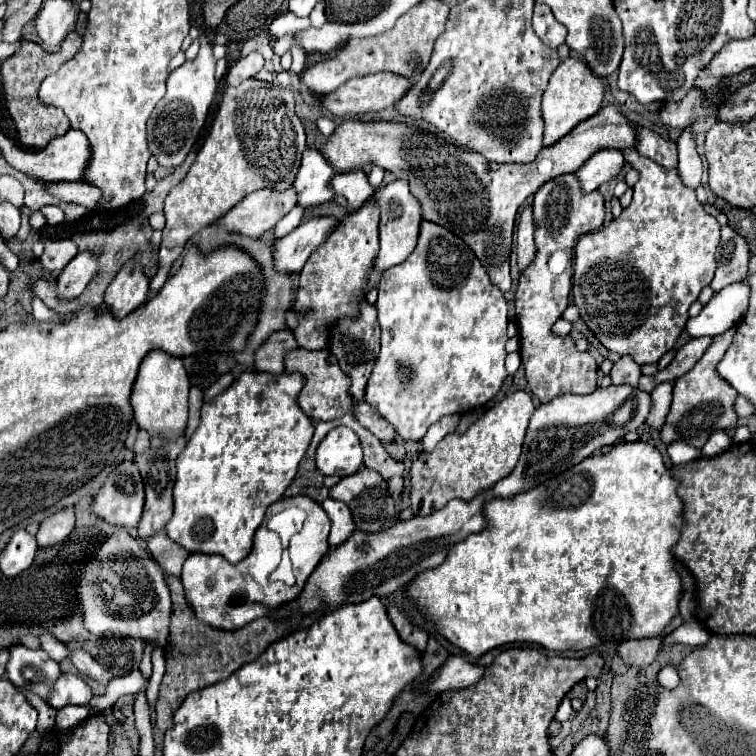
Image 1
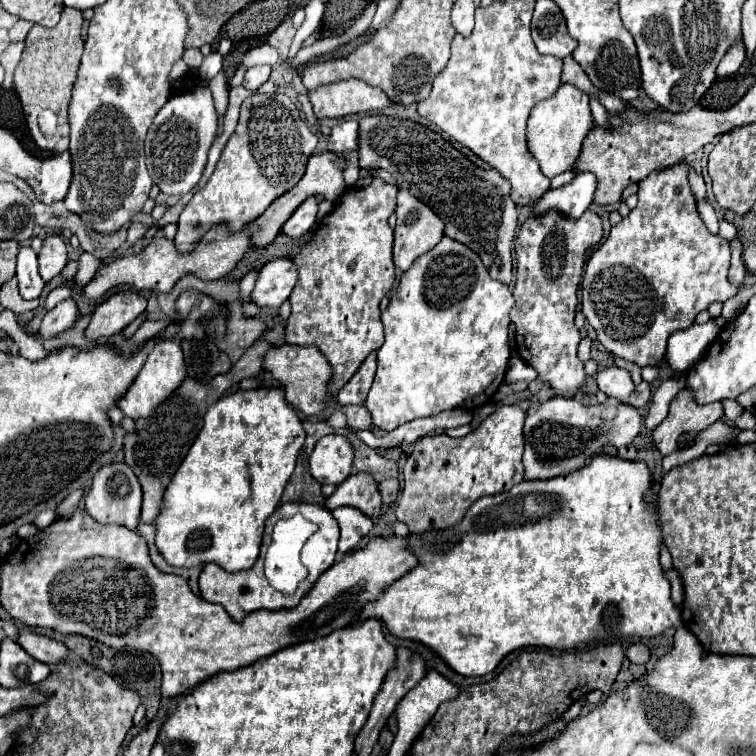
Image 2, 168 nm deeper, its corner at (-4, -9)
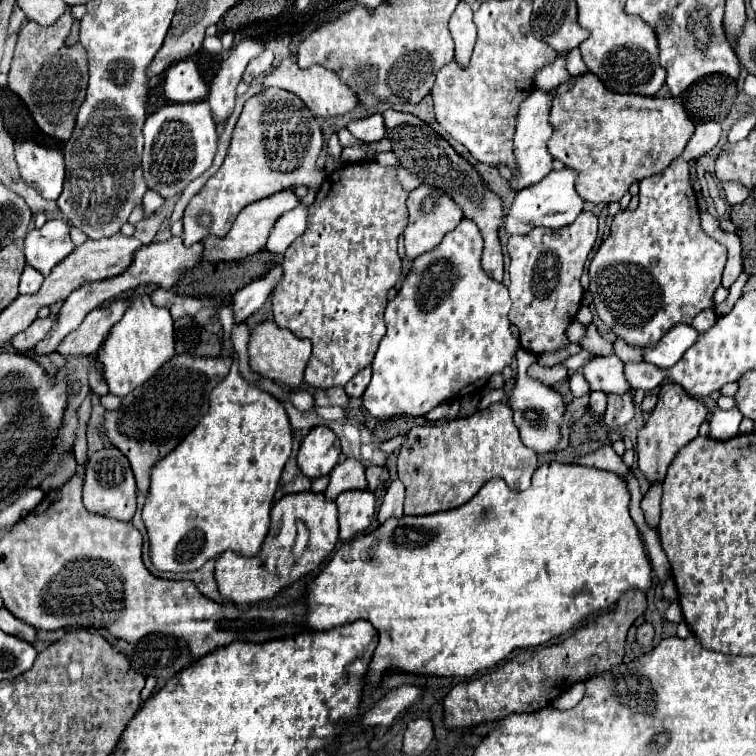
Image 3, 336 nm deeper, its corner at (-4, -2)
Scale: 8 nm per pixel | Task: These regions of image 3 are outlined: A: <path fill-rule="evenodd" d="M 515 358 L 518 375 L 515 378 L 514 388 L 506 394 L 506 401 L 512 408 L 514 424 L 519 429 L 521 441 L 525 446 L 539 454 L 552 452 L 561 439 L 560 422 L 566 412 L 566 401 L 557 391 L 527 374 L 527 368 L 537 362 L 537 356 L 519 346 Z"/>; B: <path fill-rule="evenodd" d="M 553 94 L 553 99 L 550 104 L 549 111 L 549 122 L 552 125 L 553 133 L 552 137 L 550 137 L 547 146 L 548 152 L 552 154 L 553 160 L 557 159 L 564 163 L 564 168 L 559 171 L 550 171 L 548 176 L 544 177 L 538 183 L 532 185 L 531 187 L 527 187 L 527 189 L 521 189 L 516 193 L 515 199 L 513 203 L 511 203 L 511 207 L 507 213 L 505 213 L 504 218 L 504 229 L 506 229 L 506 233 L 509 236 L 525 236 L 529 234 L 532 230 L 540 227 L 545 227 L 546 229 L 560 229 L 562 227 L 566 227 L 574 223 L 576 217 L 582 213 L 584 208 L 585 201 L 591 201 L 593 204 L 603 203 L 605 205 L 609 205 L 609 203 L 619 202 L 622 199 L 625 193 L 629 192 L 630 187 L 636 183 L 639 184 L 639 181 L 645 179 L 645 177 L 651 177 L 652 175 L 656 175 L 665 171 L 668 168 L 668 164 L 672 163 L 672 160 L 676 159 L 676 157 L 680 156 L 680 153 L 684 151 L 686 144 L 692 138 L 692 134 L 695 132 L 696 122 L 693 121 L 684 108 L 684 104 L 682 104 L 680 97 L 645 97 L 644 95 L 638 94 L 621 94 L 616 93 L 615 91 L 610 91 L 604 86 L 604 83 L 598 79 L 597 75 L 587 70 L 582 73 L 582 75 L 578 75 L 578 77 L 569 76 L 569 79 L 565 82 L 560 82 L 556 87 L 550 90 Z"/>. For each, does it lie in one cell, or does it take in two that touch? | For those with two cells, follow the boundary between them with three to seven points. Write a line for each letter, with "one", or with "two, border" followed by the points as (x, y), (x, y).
A: one
B: two, border (564, 166), (569, 166), (576, 172), (574, 188), (584, 202)

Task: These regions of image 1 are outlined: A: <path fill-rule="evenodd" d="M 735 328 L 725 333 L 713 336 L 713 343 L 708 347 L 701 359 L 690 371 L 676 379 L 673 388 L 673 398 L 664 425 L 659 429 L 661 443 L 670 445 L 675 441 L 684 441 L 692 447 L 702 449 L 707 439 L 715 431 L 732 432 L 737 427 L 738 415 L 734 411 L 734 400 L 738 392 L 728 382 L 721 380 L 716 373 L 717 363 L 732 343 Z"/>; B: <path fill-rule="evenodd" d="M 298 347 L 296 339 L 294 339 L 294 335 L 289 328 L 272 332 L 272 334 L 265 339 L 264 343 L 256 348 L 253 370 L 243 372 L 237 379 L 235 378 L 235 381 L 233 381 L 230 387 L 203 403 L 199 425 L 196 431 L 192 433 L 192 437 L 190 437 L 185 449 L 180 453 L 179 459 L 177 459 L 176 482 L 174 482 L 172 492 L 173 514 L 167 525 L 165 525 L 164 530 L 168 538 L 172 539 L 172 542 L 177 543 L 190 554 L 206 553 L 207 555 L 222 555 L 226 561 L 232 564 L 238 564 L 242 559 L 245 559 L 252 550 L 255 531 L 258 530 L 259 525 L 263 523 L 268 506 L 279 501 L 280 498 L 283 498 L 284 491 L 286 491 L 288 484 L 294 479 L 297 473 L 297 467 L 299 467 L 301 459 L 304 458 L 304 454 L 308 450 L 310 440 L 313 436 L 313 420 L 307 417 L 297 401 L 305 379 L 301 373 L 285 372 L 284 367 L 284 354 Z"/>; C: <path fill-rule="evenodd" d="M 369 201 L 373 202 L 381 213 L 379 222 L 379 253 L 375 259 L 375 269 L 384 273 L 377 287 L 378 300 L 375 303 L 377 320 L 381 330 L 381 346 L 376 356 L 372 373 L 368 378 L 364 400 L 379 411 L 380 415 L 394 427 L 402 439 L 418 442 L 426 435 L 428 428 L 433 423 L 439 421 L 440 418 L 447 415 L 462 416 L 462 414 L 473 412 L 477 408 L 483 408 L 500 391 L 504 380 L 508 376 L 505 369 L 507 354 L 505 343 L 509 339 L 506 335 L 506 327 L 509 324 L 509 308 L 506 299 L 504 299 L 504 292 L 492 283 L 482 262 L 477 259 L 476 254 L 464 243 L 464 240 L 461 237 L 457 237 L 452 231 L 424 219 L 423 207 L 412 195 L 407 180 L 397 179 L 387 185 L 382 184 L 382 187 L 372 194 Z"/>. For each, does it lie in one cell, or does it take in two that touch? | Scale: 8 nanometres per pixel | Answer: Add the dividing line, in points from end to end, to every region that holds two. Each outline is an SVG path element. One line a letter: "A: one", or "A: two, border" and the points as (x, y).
A: one
B: two, border (253, 369), (274, 374), (284, 372)
C: two, border (424, 219), (420, 224), (419, 236), (415, 247), (404, 260), (386, 268), (384, 271)

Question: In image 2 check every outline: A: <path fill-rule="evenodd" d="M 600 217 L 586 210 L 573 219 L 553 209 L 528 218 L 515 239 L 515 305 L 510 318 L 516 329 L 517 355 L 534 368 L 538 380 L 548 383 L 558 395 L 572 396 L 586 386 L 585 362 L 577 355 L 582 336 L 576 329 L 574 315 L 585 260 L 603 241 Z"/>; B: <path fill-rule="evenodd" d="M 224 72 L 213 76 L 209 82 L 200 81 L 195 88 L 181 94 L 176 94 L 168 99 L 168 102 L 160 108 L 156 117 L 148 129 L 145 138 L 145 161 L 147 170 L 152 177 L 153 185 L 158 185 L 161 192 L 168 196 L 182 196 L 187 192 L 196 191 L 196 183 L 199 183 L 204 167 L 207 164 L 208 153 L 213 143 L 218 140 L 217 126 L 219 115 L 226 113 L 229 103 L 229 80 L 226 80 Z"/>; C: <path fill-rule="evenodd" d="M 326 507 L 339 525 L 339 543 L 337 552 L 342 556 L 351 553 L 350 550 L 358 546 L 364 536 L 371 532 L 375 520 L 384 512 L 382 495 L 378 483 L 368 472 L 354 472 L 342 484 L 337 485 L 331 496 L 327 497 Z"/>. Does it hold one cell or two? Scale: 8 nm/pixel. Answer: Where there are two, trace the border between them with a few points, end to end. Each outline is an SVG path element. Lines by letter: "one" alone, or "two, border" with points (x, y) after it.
A: one
B: two, border (208, 82), (214, 107), (219, 114)
C: two, border (331, 511), (341, 505), (351, 505), (374, 520)

